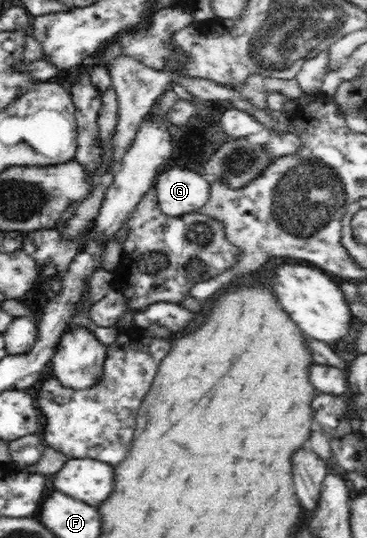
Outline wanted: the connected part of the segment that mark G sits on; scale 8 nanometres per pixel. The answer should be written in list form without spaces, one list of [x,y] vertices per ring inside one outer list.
[[[174,167],[160,173],[154,188],[161,212],[168,216],[196,213],[211,196],[210,180],[187,168]]]

